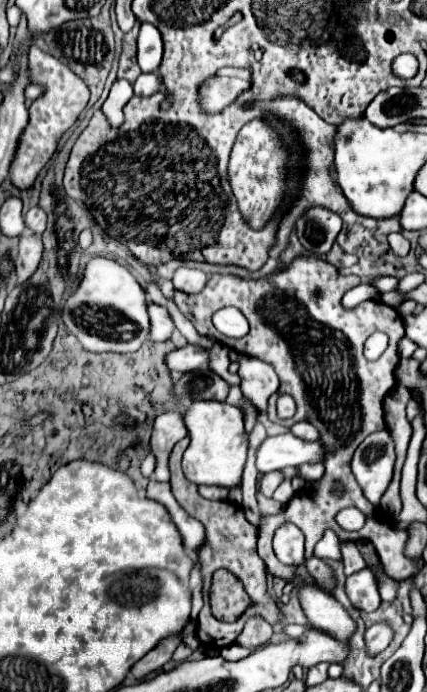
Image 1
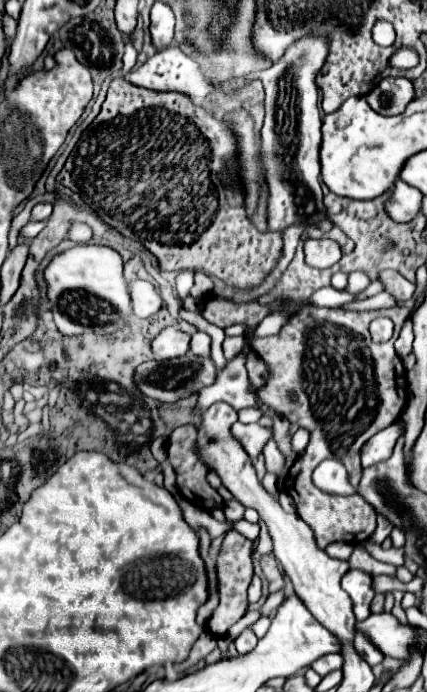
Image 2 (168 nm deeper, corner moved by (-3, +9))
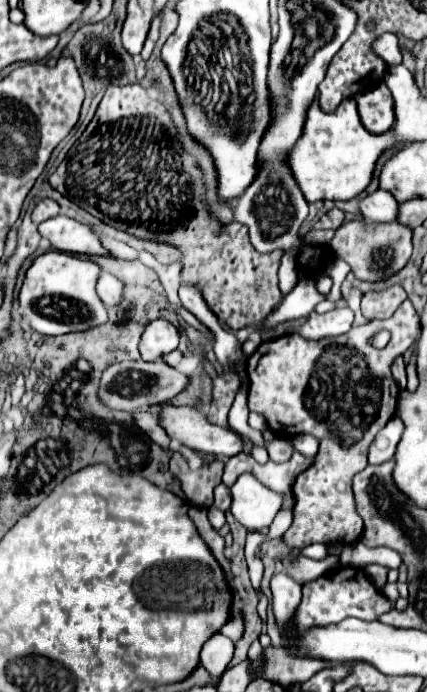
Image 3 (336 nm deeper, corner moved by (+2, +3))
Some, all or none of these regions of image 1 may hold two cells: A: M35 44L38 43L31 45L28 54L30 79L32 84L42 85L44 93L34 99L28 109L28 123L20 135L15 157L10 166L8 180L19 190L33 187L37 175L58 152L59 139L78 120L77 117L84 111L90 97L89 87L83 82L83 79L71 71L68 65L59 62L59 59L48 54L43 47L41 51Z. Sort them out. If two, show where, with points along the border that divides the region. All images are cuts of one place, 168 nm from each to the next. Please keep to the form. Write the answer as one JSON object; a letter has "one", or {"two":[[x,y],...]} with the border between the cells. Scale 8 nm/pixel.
{"A":"one"}

